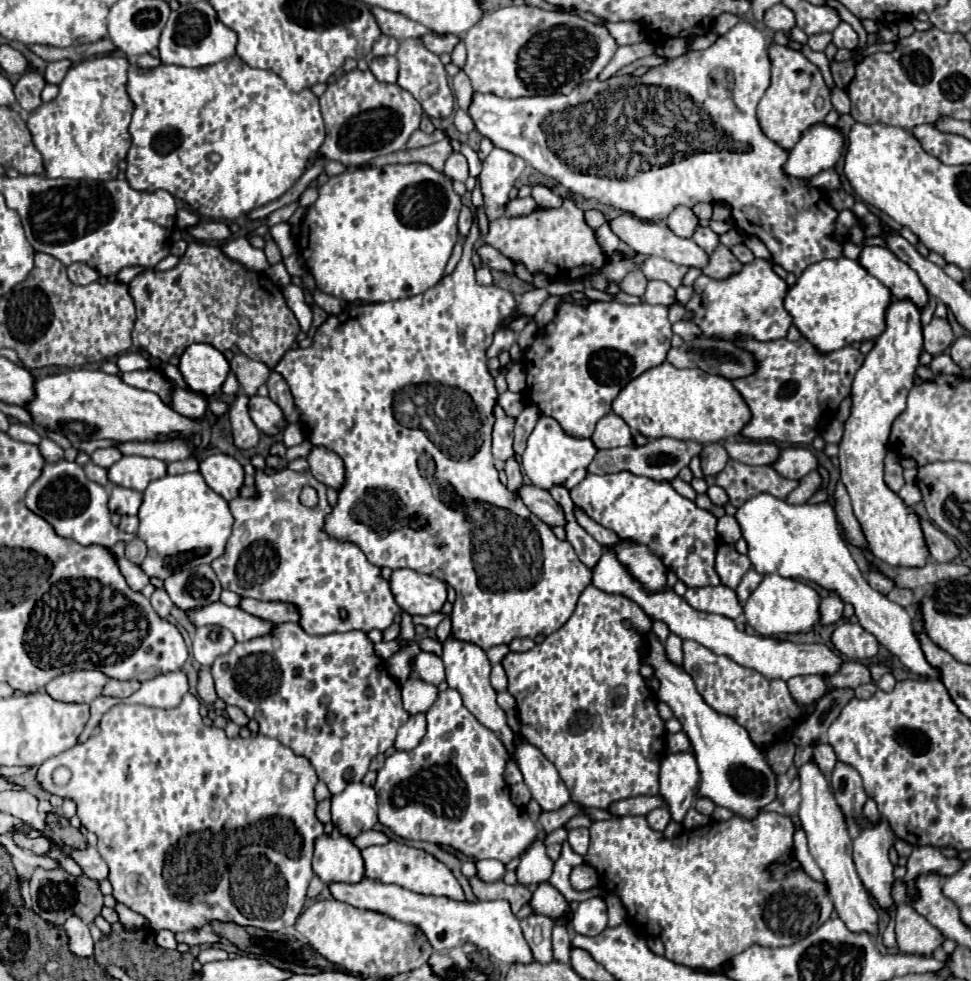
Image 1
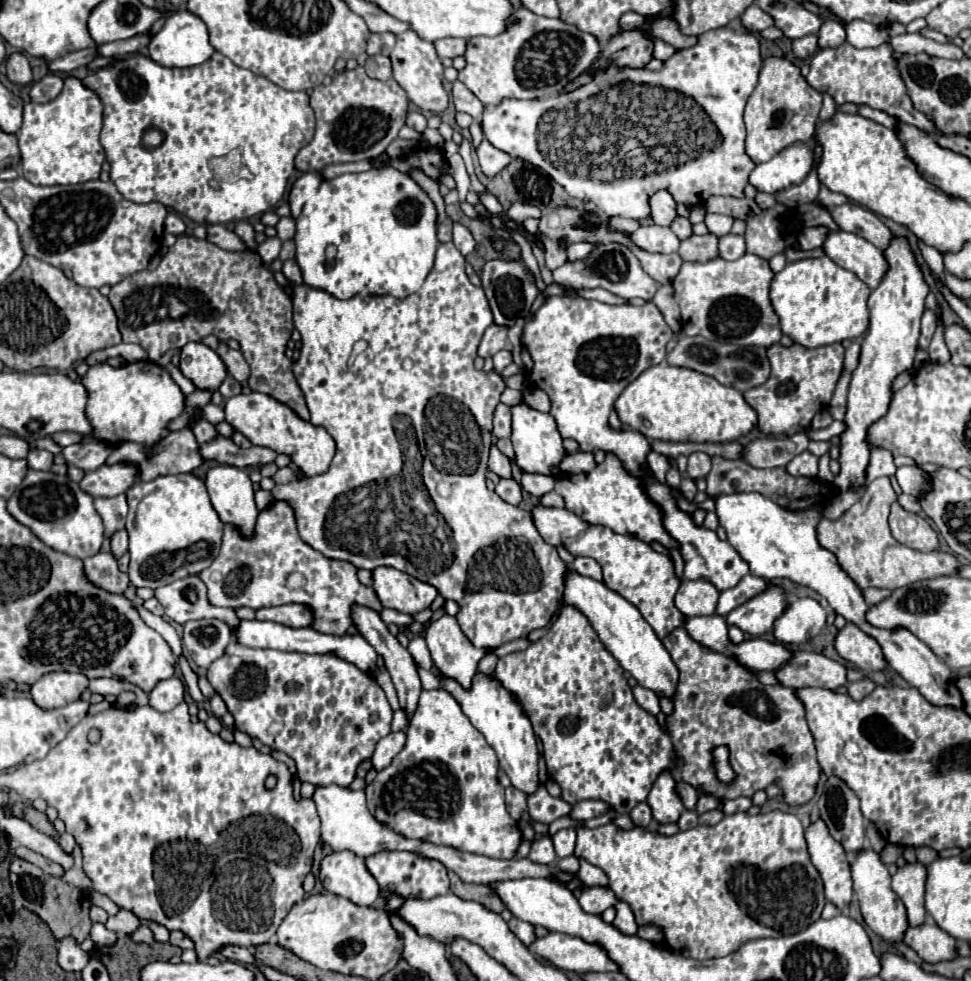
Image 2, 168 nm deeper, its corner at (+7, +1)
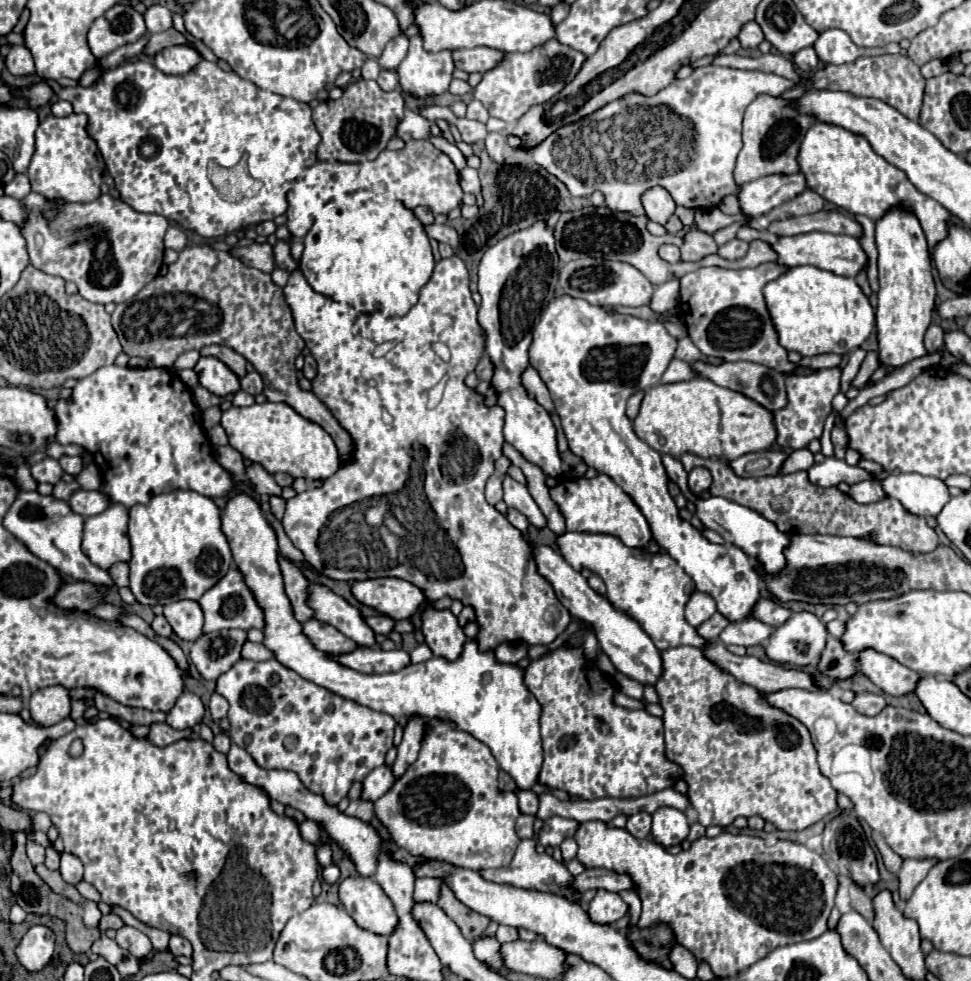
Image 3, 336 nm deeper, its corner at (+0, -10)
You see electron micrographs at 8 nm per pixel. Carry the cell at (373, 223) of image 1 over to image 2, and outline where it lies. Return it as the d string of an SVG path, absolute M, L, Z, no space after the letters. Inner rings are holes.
M393 166L343 174L333 180L323 180L317 194L305 202L301 216L297 218L295 244L295 260L307 286L325 290L335 298L353 298L359 292L407 296L421 288L433 268L435 252L439 248L437 208L407 172Z

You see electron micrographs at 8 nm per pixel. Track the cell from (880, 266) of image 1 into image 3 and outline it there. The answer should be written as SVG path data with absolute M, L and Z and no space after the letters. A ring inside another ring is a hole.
M808 233L808 235L792 235L792 237L778 237L778 241L772 245L772 249L778 255L778 263L786 267L798 267L798 265L814 265L824 271L832 271L836 275L844 277L856 277L868 261L864 249L860 247L856 237L850 235L832 235L832 233Z

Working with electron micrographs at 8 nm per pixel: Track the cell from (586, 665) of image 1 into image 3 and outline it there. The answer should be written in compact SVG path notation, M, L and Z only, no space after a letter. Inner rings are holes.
M558 647L556 651L532 661L526 667L526 687L534 693L542 705L542 745L544 745L544 765L538 775L538 783L550 789L562 789L576 799L600 799L600 797L642 797L656 791L662 791L672 785L672 777L680 777L682 769L666 759L664 753L664 725L660 717L646 713L644 709L630 711L616 707L612 695L616 689L608 675L598 667L590 669L582 647L566 649Z

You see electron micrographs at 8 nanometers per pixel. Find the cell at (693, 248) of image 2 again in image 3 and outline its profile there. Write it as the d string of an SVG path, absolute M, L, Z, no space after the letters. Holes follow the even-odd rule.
M688 229L684 235L684 245L680 247L682 261L698 261L706 255L712 255L718 251L716 241L712 235L700 231L700 229Z

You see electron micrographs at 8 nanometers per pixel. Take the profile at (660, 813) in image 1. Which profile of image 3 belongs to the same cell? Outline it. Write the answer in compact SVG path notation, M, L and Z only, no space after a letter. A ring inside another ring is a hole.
M644 811L628 817L628 823L626 823L626 829L638 839L646 839L650 835L650 827L652 827L652 817Z

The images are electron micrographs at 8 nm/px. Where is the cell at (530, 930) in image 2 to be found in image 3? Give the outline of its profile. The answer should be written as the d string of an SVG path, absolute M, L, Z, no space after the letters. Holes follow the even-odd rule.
M500 925L498 931L496 931L496 939L500 943L508 943L508 941L516 941L518 939L518 931L514 927L506 927L506 925Z

